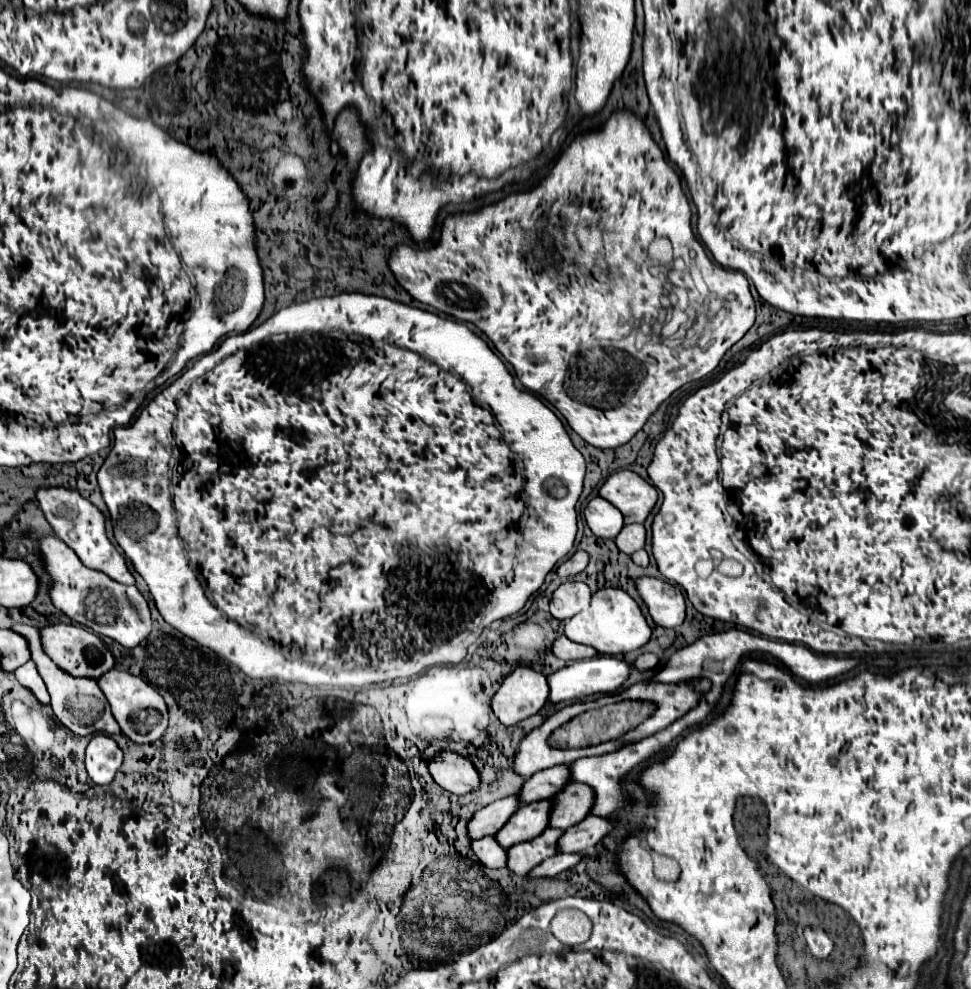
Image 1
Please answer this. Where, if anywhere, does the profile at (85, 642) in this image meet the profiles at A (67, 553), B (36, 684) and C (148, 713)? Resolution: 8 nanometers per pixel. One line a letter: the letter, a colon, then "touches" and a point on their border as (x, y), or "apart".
A: touches (88, 628)
B: apart
C: touches (104, 671)

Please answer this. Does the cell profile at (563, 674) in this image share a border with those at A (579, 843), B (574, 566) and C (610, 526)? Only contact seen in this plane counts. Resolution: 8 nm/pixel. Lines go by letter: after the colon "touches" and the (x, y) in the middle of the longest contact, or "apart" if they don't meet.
A: apart
B: apart
C: apart

